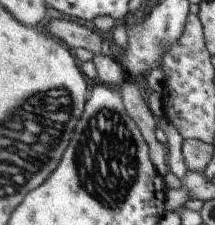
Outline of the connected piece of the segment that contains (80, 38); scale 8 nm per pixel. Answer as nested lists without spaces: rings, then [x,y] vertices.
[[[51,19],[45,25],[45,31],[53,38],[59,38],[63,43],[68,43],[69,47],[77,49],[83,47],[95,56],[103,51],[103,35],[87,29],[85,25],[73,21],[73,19]]]

